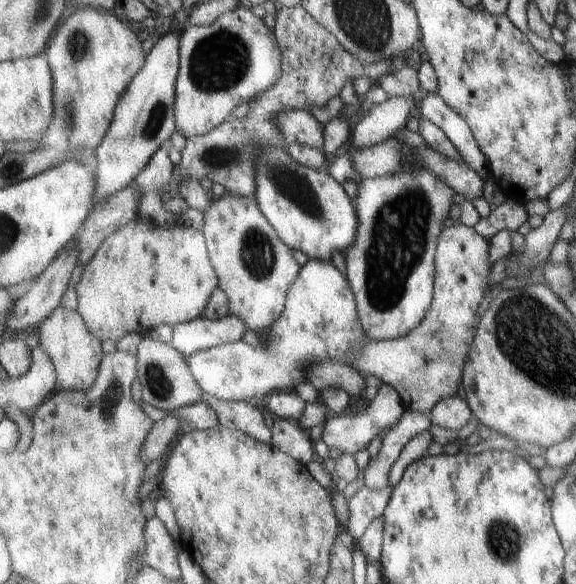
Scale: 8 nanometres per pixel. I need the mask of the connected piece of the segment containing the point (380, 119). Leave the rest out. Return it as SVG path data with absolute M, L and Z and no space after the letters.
M392 94L387 103L376 105L358 121L352 131L352 147L380 145L402 130L416 108L417 97Z

